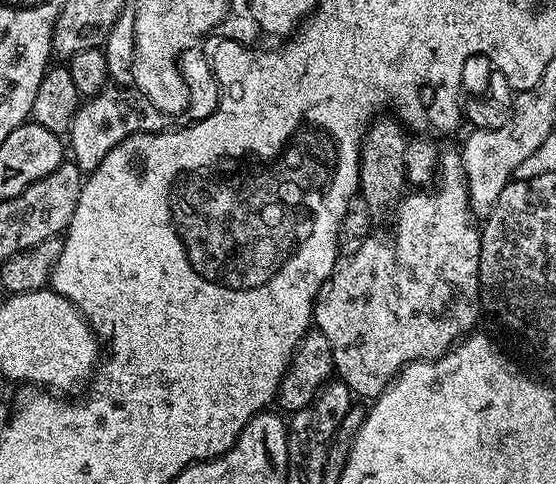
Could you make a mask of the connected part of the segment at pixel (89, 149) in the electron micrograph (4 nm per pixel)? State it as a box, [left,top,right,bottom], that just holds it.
[69,92,177,172]

